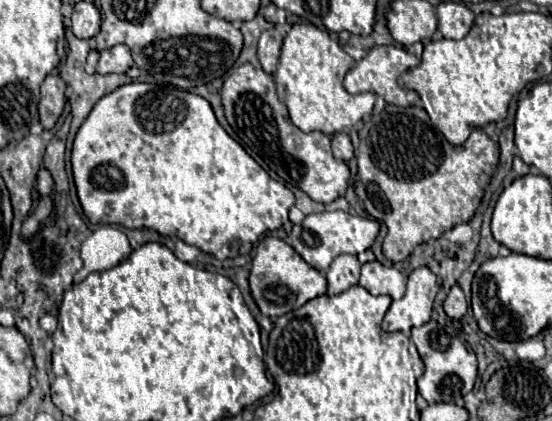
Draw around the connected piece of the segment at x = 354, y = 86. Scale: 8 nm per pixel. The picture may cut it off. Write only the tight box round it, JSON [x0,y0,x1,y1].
[344,45,420,107]

